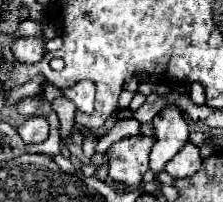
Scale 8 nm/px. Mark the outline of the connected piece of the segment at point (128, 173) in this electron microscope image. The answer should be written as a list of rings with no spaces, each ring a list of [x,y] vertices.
[[[131,136],[115,142],[107,150],[109,160],[109,178],[129,186],[137,186],[143,180],[143,174],[149,170],[149,150],[153,138],[149,136]]]

